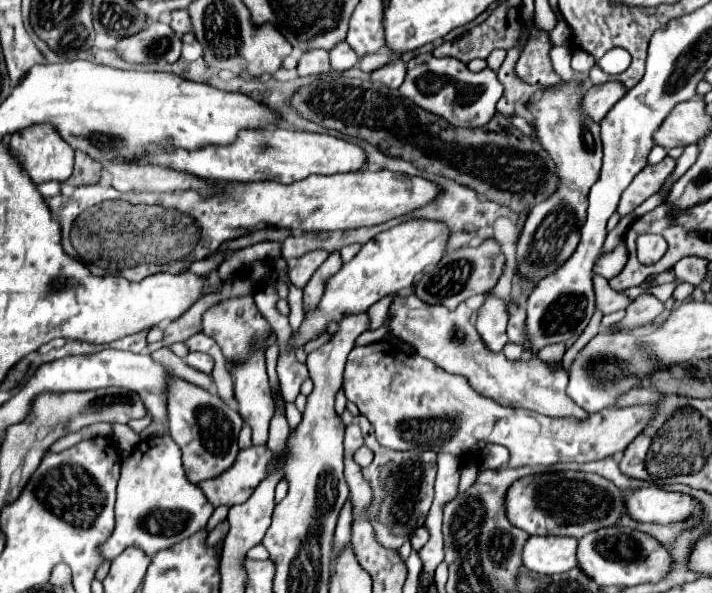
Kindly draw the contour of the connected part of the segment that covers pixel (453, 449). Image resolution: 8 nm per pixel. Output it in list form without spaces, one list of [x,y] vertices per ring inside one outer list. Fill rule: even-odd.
[[[376,342],[376,344],[370,344],[370,346],[362,346],[362,348],[354,348],[348,356],[348,362],[346,362],[346,370],[344,370],[344,382],[342,382],[342,388],[346,392],[346,398],[352,400],[358,408],[360,408],[360,414],[364,414],[370,424],[374,426],[376,430],[376,440],[386,446],[386,448],[392,448],[392,450],[398,450],[398,452],[406,452],[406,450],[432,450],[432,452],[448,452],[448,454],[454,454],[454,456],[460,456],[460,452],[470,452],[470,448],[474,444],[478,444],[478,440],[482,442],[496,442],[496,444],[502,444],[510,450],[510,468],[520,468],[520,466],[552,466],[552,464],[558,464],[558,462],[594,462],[594,460],[602,460],[602,458],[608,458],[608,456],[614,456],[616,452],[624,452],[628,442],[636,438],[636,434],[640,434],[646,426],[646,422],[650,420],[650,408],[646,406],[634,406],[634,408],[604,408],[600,412],[594,412],[594,414],[588,414],[586,420],[574,420],[574,416],[568,416],[568,418],[550,418],[550,416],[540,416],[536,412],[528,412],[528,410],[514,410],[514,408],[504,408],[500,404],[496,404],[494,400],[488,400],[484,396],[480,396],[464,376],[460,374],[450,374],[450,372],[444,372],[440,366],[432,364],[430,360],[414,354],[414,356],[408,356],[406,352],[402,352],[398,346],[392,346],[390,342]]]

